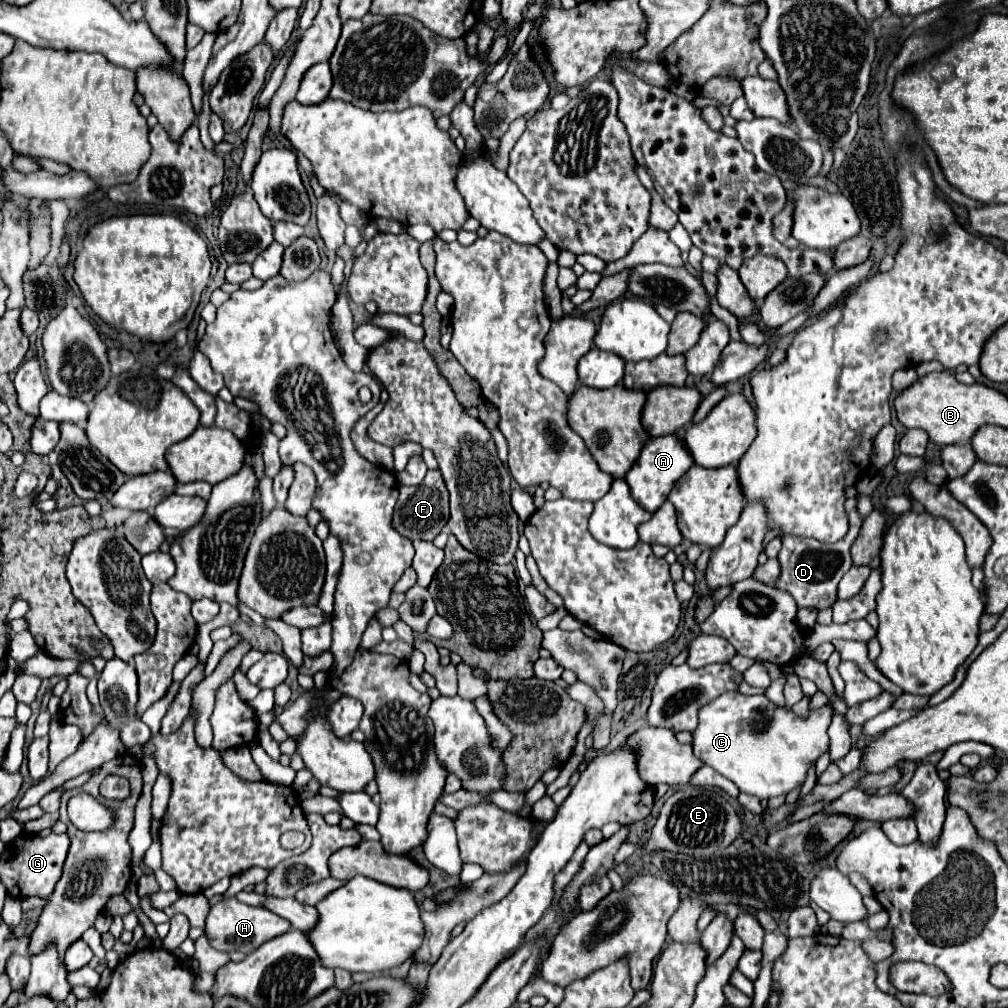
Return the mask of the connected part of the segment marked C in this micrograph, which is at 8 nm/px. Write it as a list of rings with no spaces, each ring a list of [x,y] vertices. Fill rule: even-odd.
[[[727,691],[699,711],[699,725],[693,733],[693,751],[695,755],[709,767],[713,767],[723,777],[731,779],[741,793],[771,799],[779,795],[787,795],[793,789],[801,787],[807,779],[809,769],[817,763],[817,759],[829,749],[827,729],[831,725],[833,711],[827,705],[819,709],[809,707],[809,717],[799,717],[793,709],[781,707],[767,699],[765,695],[743,695],[739,691]]]

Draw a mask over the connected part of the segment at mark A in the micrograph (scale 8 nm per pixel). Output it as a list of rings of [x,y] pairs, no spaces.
[[[677,435],[651,437],[651,439],[645,443],[639,459],[633,463],[633,467],[631,467],[631,469],[627,471],[627,475],[625,475],[625,481],[627,481],[629,489],[631,489],[631,497],[633,497],[643,509],[647,509],[647,511],[651,511],[651,513],[657,511],[657,509],[665,503],[665,499],[667,499],[671,487],[675,485],[675,481],[677,481],[691,465],[693,465],[693,459],[691,459],[691,455],[689,455],[689,451],[687,451],[687,447],[685,447],[685,443],[683,443],[681,437],[677,437]]]

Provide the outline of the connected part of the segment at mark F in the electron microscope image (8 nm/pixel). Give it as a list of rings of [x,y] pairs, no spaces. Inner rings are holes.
[[[427,471],[425,479],[417,487],[399,487],[399,501],[395,505],[393,527],[407,539],[415,541],[433,541],[449,519],[449,493],[445,489],[445,481],[441,471]]]

